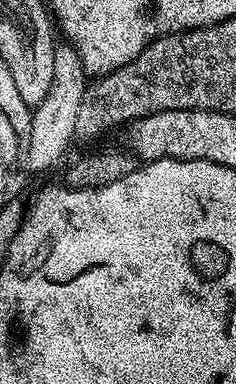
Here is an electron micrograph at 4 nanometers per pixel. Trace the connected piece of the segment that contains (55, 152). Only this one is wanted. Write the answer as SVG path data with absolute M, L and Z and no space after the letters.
M58 44L55 48L55 75L43 103L32 110L31 142L28 143L26 168L45 171L65 153L71 139L74 140L78 125L79 103L82 102L87 84L87 74L79 55L72 45Z

